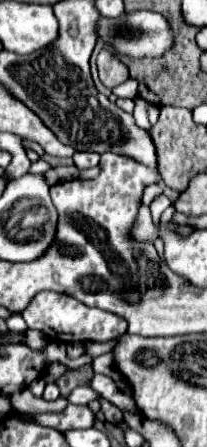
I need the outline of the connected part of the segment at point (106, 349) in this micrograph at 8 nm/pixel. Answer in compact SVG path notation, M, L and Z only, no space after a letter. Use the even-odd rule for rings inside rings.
M117 338L110 340L107 344L103 342L91 341L85 345L85 352L90 356L99 356L111 352L113 346L117 342Z

